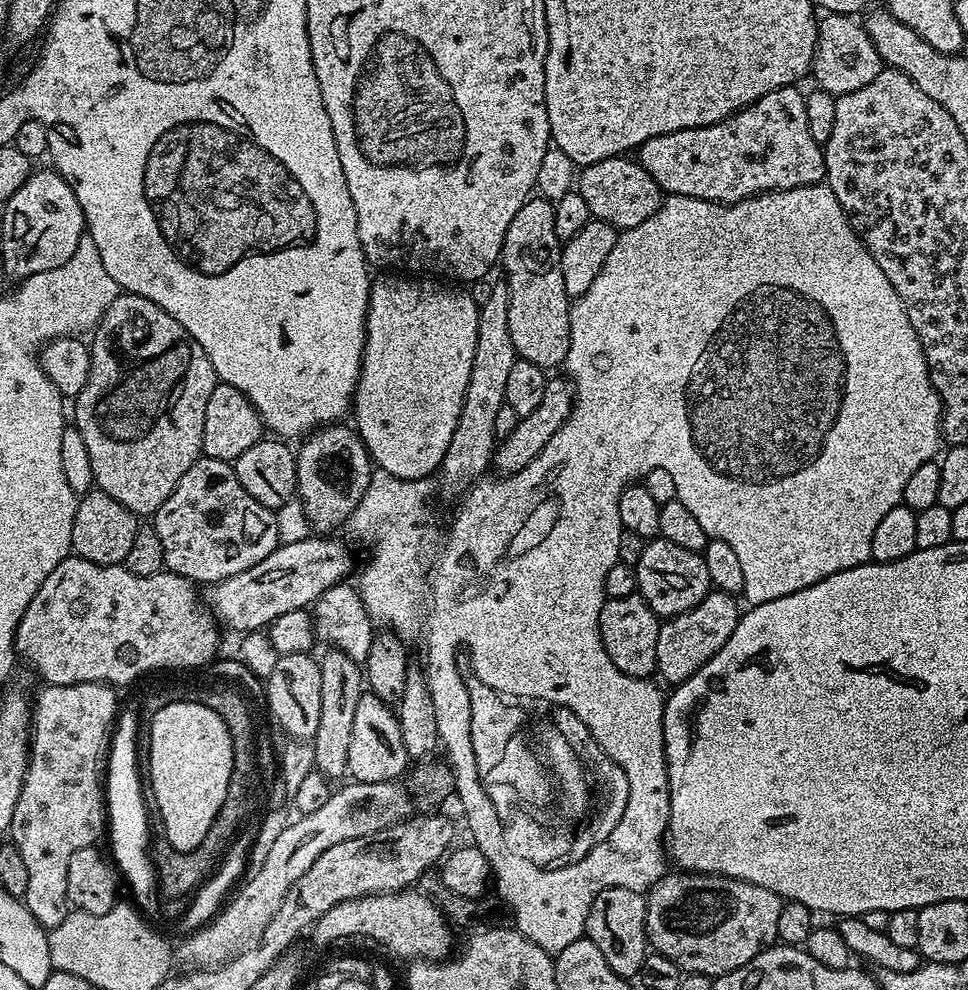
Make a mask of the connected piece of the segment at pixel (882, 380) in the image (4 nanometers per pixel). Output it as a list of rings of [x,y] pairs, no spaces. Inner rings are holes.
[[[824,182],[781,192],[762,192],[759,196],[749,196],[747,200],[740,200],[736,204],[715,204],[693,196],[668,196],[659,210],[646,218],[646,222],[623,229],[617,235],[614,250],[610,250],[610,258],[606,258],[602,270],[598,270],[598,278],[594,278],[590,290],[575,297],[570,308],[567,368],[567,375],[576,390],[568,421],[560,427],[558,434],[554,434],[554,438],[550,438],[550,442],[546,442],[538,458],[534,458],[530,466],[518,470],[518,474],[496,480],[477,480],[459,501],[460,509],[452,520],[452,529],[433,550],[429,560],[427,540],[436,540],[440,536],[427,504],[428,495],[434,492],[431,479],[403,480],[389,472],[373,471],[370,486],[346,525],[347,531],[352,531],[360,540],[367,536],[376,539],[372,557],[360,572],[358,591],[377,625],[389,624],[393,633],[408,638],[412,628],[420,628],[420,612],[423,608],[428,611],[428,628],[436,628],[437,610],[452,611],[454,628],[436,628],[436,632],[454,632],[454,636],[460,636],[461,642],[466,642],[468,656],[474,664],[485,662],[486,654],[502,654],[508,646],[512,654],[528,654],[530,670],[538,670],[542,674],[544,686],[538,686],[538,690],[564,690],[564,700],[560,700],[560,704],[572,704],[572,708],[576,708],[576,712],[580,712],[580,716],[592,724],[592,732],[600,732],[600,744],[604,744],[604,748],[608,748],[608,752],[612,752],[612,756],[624,764],[624,798],[618,800],[618,808],[606,810],[598,824],[598,832],[616,844],[616,848],[596,848],[596,852],[592,852],[592,856],[588,856],[588,860],[576,868],[580,880],[568,880],[568,876],[560,880],[560,872],[556,872],[556,876],[540,876],[540,880],[532,884],[532,896],[536,896],[532,904],[536,904],[536,908],[524,908],[524,916],[514,922],[523,936],[550,954],[570,946],[568,940],[564,940],[568,932],[556,932],[556,900],[560,900],[560,892],[572,900],[572,920],[576,920],[576,924],[572,924],[572,936],[578,940],[585,935],[587,916],[576,916],[576,912],[580,912],[580,908],[590,910],[588,900],[595,902],[595,896],[588,896],[588,888],[592,888],[592,884],[596,884],[592,892],[598,888],[603,892],[610,888],[624,888],[642,894],[649,891],[668,870],[664,845],[669,822],[668,767],[665,766],[664,744],[666,698],[661,687],[651,681],[650,700],[640,700],[640,684],[636,684],[638,678],[622,674],[622,670],[610,662],[610,654],[606,654],[606,646],[602,646],[600,633],[600,611],[606,599],[606,574],[610,566],[618,562],[618,542],[622,531],[618,502],[624,489],[643,481],[650,470],[661,468],[670,472],[674,468],[676,483],[682,486],[683,502],[693,512],[694,518],[698,518],[702,530],[706,530],[709,538],[726,542],[726,546],[734,550],[742,566],[742,575],[746,578],[743,599],[748,599],[747,603],[754,605],[774,602],[774,598],[786,598],[786,594],[814,586],[814,582],[822,582],[822,578],[830,578],[830,574],[869,563],[872,560],[874,530],[878,530],[882,518],[886,518],[890,510],[901,507],[910,474],[914,474],[914,470],[918,470],[918,466],[927,460],[933,459],[941,451],[942,445],[940,395],[930,382],[928,363],[918,342],[918,334],[914,326],[910,326],[910,318],[906,318],[902,298],[898,298],[894,286],[890,286],[890,278],[882,274],[882,266],[874,262],[870,250],[866,250],[860,236],[852,229],[838,198],[834,198]],[[459,592],[461,600],[456,600]]]

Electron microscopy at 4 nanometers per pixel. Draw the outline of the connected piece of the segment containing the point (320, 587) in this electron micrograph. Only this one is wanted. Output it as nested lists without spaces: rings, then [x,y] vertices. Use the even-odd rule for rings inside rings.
[[[308,536],[304,540],[294,541],[277,547],[266,556],[257,566],[252,566],[241,574],[231,575],[230,578],[219,580],[207,587],[206,604],[212,614],[224,625],[230,626],[237,633],[261,631],[273,621],[288,614],[291,610],[307,609],[316,603],[318,597],[331,586],[343,583],[354,566],[354,560],[347,544],[338,536]]]

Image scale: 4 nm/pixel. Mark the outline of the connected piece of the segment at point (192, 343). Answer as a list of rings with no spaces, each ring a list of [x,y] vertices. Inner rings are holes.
[[[124,292],[117,296],[114,303],[106,310],[106,314],[100,319],[100,323],[96,325],[92,338],[93,340],[90,340],[92,366],[88,381],[84,389],[74,397],[74,404],[76,404],[76,424],[74,426],[82,434],[82,440],[86,442],[86,450],[90,453],[90,466],[95,487],[110,494],[110,498],[114,498],[116,502],[122,502],[122,506],[126,506],[137,518],[151,517],[162,506],[162,502],[166,502],[166,498],[170,498],[170,494],[174,490],[174,486],[178,486],[182,474],[186,474],[186,470],[190,470],[190,466],[194,466],[194,462],[201,459],[204,451],[202,430],[206,426],[206,402],[210,402],[210,394],[214,394],[218,383],[216,371],[206,350],[202,350],[202,346],[198,346],[198,342],[189,334],[186,326],[182,326],[182,322],[170,318],[170,314],[166,314],[166,310],[162,310],[162,306],[150,302],[150,298],[136,296],[133,292]]]

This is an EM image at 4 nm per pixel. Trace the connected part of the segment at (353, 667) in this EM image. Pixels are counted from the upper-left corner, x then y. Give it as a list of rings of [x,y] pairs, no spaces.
[[[331,649],[327,660],[321,661],[322,674],[322,711],[318,713],[318,730],[311,742],[314,748],[315,771],[321,772],[329,782],[336,782],[339,776],[347,777],[350,758],[350,733],[354,730],[354,709],[364,693],[364,672],[340,649]]]

